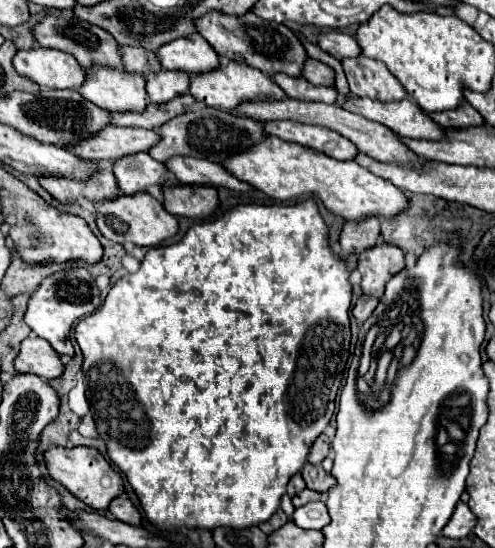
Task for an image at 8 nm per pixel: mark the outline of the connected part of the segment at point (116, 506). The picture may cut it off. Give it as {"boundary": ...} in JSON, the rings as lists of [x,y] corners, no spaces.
{"boundary":[[[114,498],[108,512],[114,518],[118,518],[118,520],[122,520],[126,524],[134,524],[134,526],[142,524],[142,514],[138,512],[138,508],[128,498]]]}

